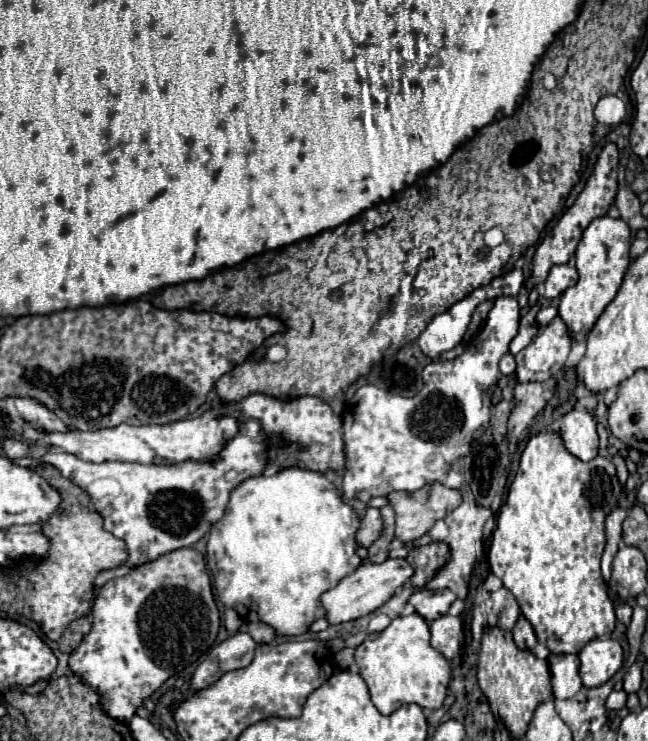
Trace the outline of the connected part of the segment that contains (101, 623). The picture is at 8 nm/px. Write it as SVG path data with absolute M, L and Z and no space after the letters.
M180 548L160 558L136 566L122 578L108 580L94 598L92 628L82 638L80 646L70 654L68 666L80 678L82 684L90 686L98 694L102 710L124 724L130 724L136 710L174 674L196 664L212 648L220 628L220 614L212 596L210 576L206 572L204 558L194 548Z

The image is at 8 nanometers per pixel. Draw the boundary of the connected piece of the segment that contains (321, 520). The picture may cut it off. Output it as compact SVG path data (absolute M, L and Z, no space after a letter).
M284 468L282 472L278 472L274 476L248 478L230 492L230 500L228 500L224 516L210 530L208 548L206 548L206 564L208 564L208 568L214 576L214 588L218 592L218 598L222 596L222 604L226 608L234 608L240 614L242 620L248 620L248 622L256 620L256 622L264 622L264 624L272 626L276 636L300 636L300 634L310 630L314 620L326 616L326 610L320 602L320 596L326 590L332 590L344 576L348 576L350 572L354 572L362 564L360 556L356 554L356 550L358 550L358 542L356 542L358 530L360 530L360 514L356 512L356 508L348 506L342 500L334 482L330 482L322 472L314 472L314 470L308 470L308 468Z

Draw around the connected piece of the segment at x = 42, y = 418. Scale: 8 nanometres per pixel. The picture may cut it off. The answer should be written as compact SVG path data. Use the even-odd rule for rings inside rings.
M14 398L16 402L16 410L18 414L32 426L32 428L46 428L46 430L58 430L58 432L66 432L66 424L62 424L62 420L58 420L58 416L54 412L50 412L50 408L46 408L44 404L40 404L34 398Z

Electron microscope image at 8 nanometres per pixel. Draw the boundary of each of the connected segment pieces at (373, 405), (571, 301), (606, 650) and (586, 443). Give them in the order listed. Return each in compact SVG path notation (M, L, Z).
M502 296L494 302L488 318L486 318L486 324L484 328L478 332L478 336L474 338L476 346L468 346L466 352L462 356L456 356L454 360L446 360L446 362L432 362L424 368L422 372L422 378L426 378L426 386L420 390L420 394L416 398L402 398L398 394L392 394L388 390L380 390L372 384L368 386L362 386L356 390L356 394L352 396L352 400L346 404L346 412L342 414L342 420L344 420L344 444L346 444L346 474L344 474L344 490L342 490L342 496L346 500L360 500L364 504L368 504L370 498L374 496L388 496L392 492L416 492L420 490L422 486L430 484L430 482L444 482L446 474L448 474L448 468L450 468L450 462L456 460L458 456L466 456L466 448L470 448L470 440L474 440L474 436L480 436L486 428L488 428L488 420L490 420L490 394L492 394L492 388L496 386L498 378L500 378L500 370L498 370L498 362L500 358L508 352L508 346L510 342L514 340L514 336L518 334L518 326L520 326L520 308L518 308L518 298L516 296Z
M602 216L584 230L584 236L576 248L576 268L580 278L576 286L568 288L562 294L560 306L558 306L558 316L568 326L572 340L576 340L578 332L584 332L584 336L588 336L588 332L594 328L604 308L616 296L618 286L624 278L624 272L630 264L630 242L632 242L630 228L620 218L614 220L610 216Z
M594 638L580 650L580 678L588 688L608 682L622 666L624 650L612 638Z
M576 408L568 412L560 424L560 434L566 450L582 462L590 462L598 454L596 418L590 410Z

